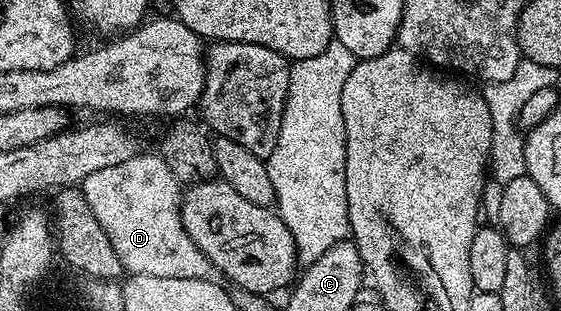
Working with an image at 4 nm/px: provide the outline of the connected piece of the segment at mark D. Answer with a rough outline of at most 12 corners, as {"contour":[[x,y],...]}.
{"contour":[[159,153],[82,190],[129,276],[213,278]]}

